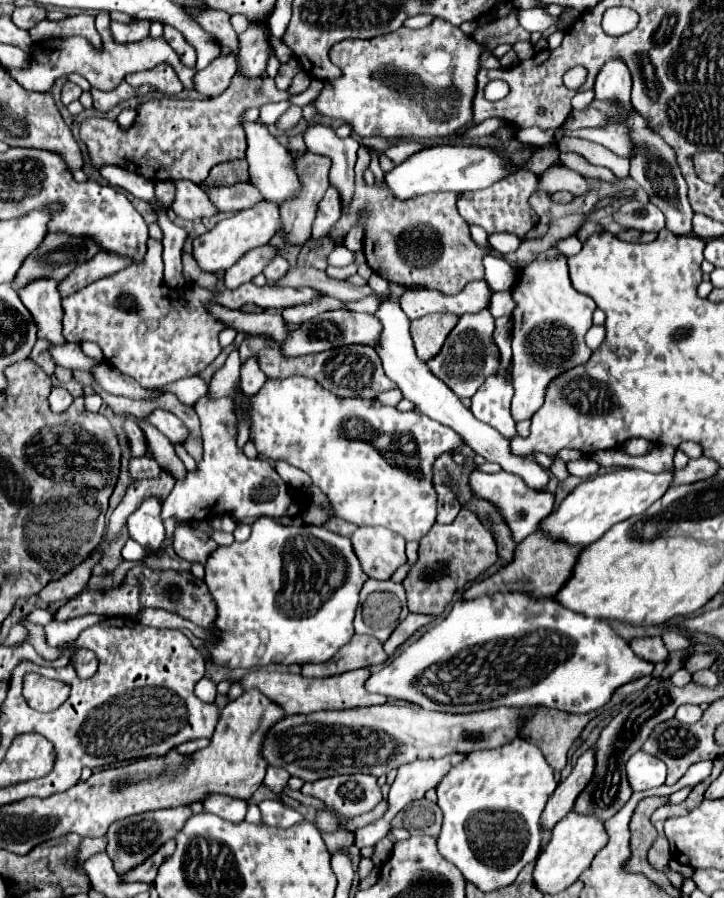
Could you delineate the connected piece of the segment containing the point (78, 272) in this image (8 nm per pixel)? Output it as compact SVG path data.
M98 252L92 260L76 266L76 270L60 282L60 296L66 298L68 294L74 294L76 290L80 290L80 288L104 278L104 276L110 276L126 266L128 266L126 258L114 256L110 252Z

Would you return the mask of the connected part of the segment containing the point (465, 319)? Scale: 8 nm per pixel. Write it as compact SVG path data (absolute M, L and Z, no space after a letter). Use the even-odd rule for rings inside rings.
M480 310L480 314L464 314L460 316L458 326L448 334L440 354L428 362L430 370L454 390L458 398L472 398L472 394L482 386L484 378L492 374L498 366L498 350L492 342L494 316L488 310Z

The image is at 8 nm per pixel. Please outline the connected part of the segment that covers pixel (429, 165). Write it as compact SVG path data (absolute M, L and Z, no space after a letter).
M432 146L408 156L402 164L386 172L386 184L400 200L408 200L416 194L430 192L474 192L492 186L494 182L508 176L504 164L506 158L500 158L492 148L478 146Z

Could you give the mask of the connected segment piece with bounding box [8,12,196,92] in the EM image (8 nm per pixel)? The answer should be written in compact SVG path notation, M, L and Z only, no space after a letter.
M98 12L96 14L96 28L102 36L102 52L96 52L86 40L82 37L69 37L64 40L46 40L46 42L38 42L36 48L34 48L34 54L32 54L32 62L26 70L8 70L12 74L12 78L26 90L36 90L36 92L48 92L54 84L56 78L60 76L66 76L70 72L76 72L80 76L84 76L94 88L98 90L114 90L126 74L130 72L140 72L140 70L150 70L162 62L170 64L174 68L174 72L178 74L180 82L184 84L186 90L194 90L192 86L192 78L196 74L194 68L188 68L188 66L182 66L178 54L170 48L170 44L164 40L164 38L144 38L140 42L134 42L134 44L116 44L112 40L112 34L110 34L110 14L108 12Z

